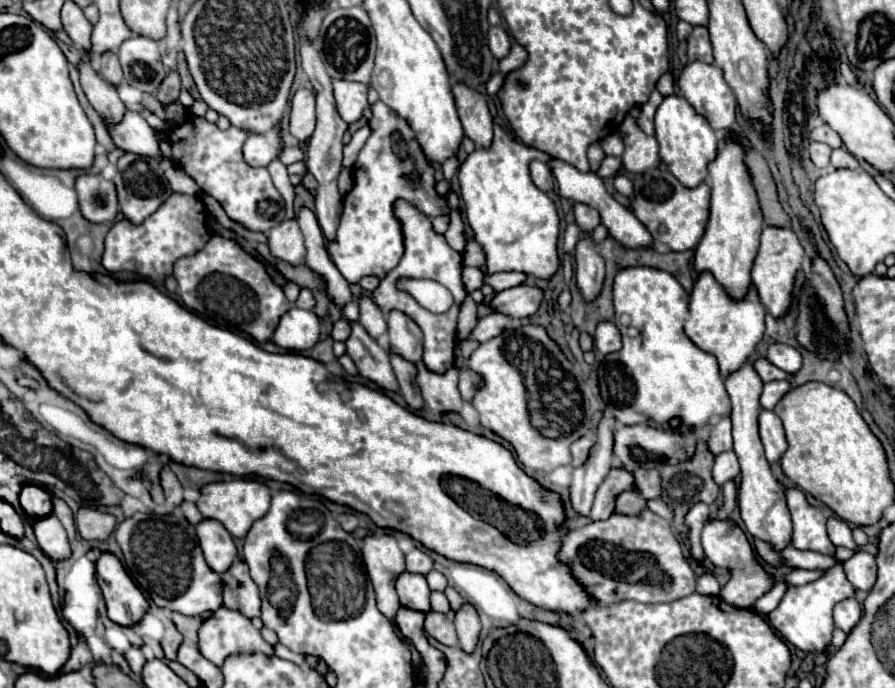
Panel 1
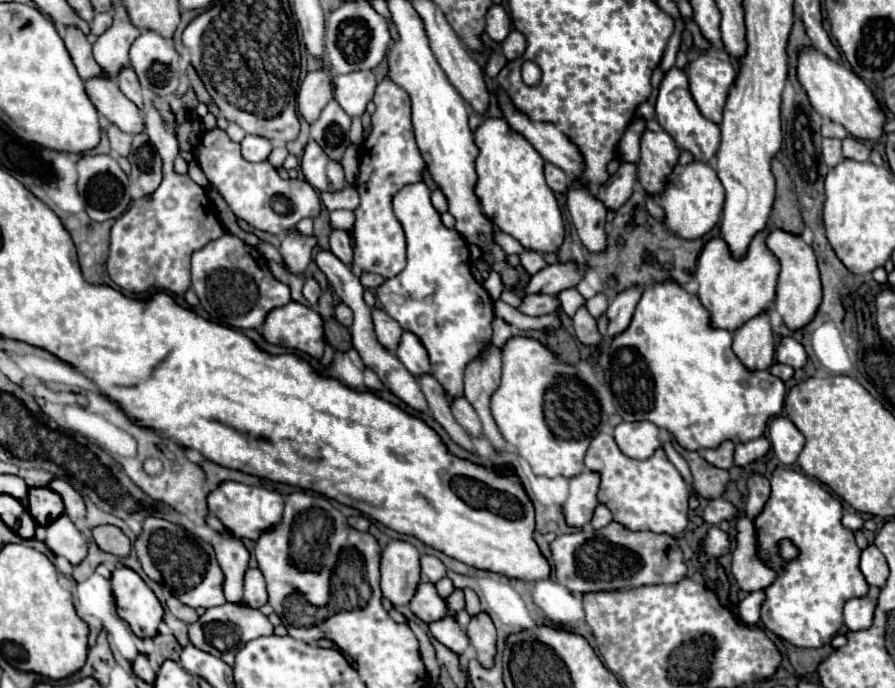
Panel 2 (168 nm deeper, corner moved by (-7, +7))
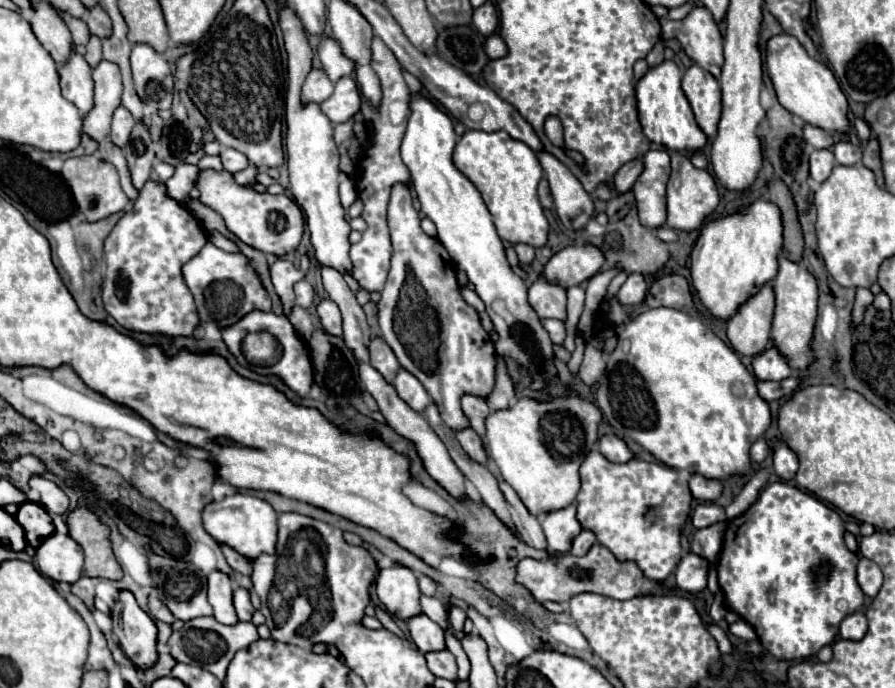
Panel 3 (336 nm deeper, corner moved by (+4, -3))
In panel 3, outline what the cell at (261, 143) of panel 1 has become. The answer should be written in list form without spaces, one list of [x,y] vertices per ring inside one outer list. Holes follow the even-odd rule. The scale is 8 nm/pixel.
[[[221,148],[221,162],[223,162],[223,168],[227,172],[239,172],[239,170],[245,170],[249,166],[245,154],[241,154],[239,150],[233,150],[233,148]]]

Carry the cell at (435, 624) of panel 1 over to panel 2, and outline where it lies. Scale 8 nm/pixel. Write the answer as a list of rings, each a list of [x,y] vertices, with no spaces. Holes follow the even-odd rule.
[[[446,614],[444,618],[432,622],[432,624],[430,624],[430,632],[432,632],[432,636],[434,636],[438,642],[446,644],[450,650],[454,650],[454,652],[458,652],[458,654],[462,654],[462,652],[470,646],[470,640],[468,640],[468,636],[466,636],[466,630],[464,630],[464,628],[458,624],[458,620],[456,620],[454,616],[450,616],[450,614]]]

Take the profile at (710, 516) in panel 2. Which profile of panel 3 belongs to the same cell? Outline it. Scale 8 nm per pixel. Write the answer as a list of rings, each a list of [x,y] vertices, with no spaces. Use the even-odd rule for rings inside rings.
[[[719,522],[719,524],[713,524],[713,526],[707,526],[707,528],[701,528],[697,530],[693,542],[691,542],[691,550],[699,556],[703,556],[709,566],[713,566],[719,550],[721,550],[721,544],[723,544],[723,530],[725,530],[725,522]]]

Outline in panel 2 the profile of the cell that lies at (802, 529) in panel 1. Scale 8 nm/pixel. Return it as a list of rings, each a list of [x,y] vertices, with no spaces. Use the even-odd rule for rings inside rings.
[[[776,468],[770,484],[772,496],[762,514],[754,520],[758,532],[758,554],[766,564],[778,570],[776,582],[766,588],[762,624],[794,646],[820,648],[830,644],[840,632],[844,602],[866,596],[868,592],[868,584],[858,568],[860,548],[854,542],[854,534],[840,522],[840,500],[826,492],[816,480],[802,472]],[[780,538],[790,538],[800,550],[798,558],[790,564],[782,562],[778,556]]]

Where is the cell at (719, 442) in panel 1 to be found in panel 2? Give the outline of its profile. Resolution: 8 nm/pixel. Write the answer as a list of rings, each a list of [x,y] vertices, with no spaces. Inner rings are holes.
[[[724,440],[718,448],[706,448],[700,452],[702,452],[702,458],[710,460],[710,464],[714,464],[718,468],[732,468],[732,454],[734,454],[732,440]]]

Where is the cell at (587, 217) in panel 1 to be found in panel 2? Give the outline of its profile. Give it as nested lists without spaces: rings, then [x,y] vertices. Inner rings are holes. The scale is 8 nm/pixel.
[[[622,162],[620,168],[606,180],[606,184],[598,186],[596,198],[608,210],[618,210],[630,198],[634,182],[636,182],[636,166]]]

